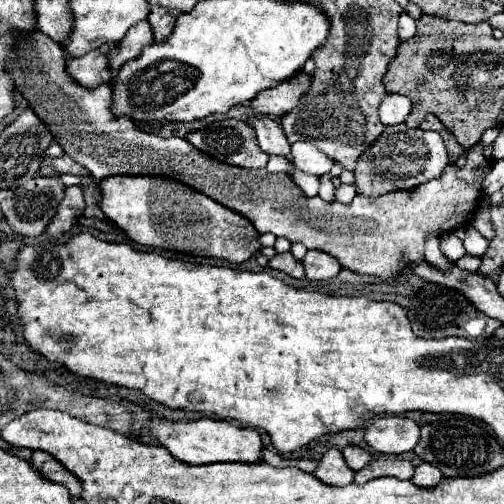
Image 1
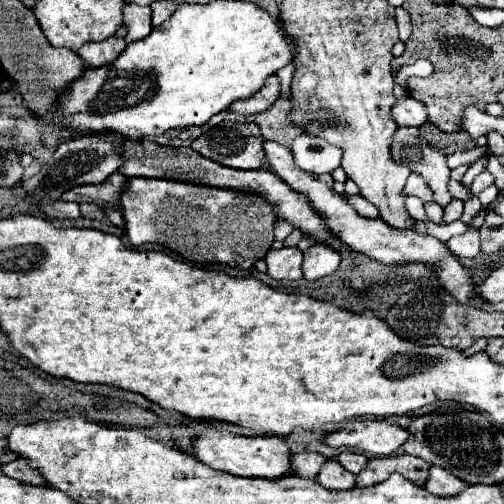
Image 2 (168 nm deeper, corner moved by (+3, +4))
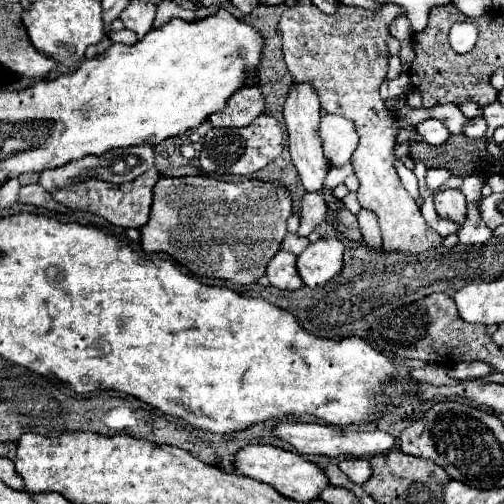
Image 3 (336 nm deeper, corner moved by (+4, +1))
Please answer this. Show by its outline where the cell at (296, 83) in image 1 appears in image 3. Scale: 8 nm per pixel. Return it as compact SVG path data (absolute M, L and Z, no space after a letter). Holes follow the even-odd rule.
M242 87L228 99L228 105L218 113L212 113L208 121L212 127L244 127L260 113L264 113L262 91L258 87Z

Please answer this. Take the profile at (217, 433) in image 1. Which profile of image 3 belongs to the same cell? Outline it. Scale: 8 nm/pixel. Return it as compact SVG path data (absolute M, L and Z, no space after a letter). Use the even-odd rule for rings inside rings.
M248 445L246 449L238 451L238 455L236 455L236 471L242 473L242 475L252 477L256 481L268 483L278 493L282 493L284 497L296 499L300 503L316 501L320 497L320 493L328 487L328 477L318 465L302 459L296 453L290 453L290 451L284 451L280 447L272 447L272 445Z

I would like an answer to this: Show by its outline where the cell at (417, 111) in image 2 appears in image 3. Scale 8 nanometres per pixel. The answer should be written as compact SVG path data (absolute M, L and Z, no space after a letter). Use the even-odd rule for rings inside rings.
M436 119L420 123L420 125L418 125L418 131L422 133L424 141L430 143L430 145L442 145L442 143L446 143L448 137L450 137L448 129L446 129L440 121L436 121Z

